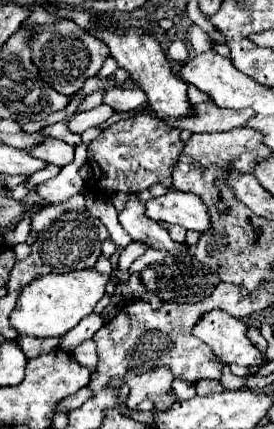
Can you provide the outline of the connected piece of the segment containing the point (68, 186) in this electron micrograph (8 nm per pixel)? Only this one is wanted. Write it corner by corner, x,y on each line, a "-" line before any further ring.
90,128
82,134
82,146
76,148
76,160
68,166
62,168
62,172
56,178
46,180
44,184
36,186
36,194
50,202
50,204
60,204
65,202
69,197
81,192
85,186
84,180
78,174
78,168
88,162
87,144
97,138
102,133
99,128

